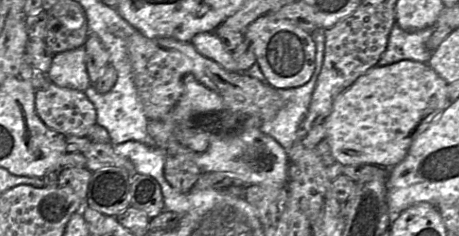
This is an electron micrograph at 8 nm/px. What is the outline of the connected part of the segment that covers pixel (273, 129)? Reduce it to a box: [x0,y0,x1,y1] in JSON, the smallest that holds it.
[260,29,325,150]

